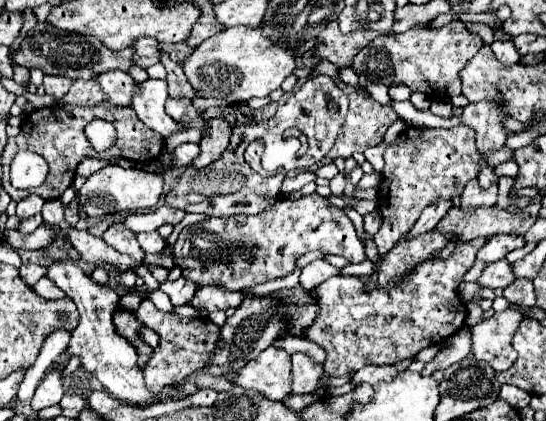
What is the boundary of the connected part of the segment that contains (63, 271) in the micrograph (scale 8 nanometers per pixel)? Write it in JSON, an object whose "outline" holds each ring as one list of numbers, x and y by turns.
{"outline":[[54,262,48,270,46,270,46,278,50,278,60,290,66,292,66,296,70,296,74,300,74,304,78,306,80,312,80,324,78,328,72,332,72,338,68,342,66,348,66,356,72,358,80,358,80,366,84,368,84,372,96,376,102,386,108,390,108,394,112,398,120,398,128,404,152,404,156,402,158,394,150,392,144,384,144,374,142,370,136,366,136,350,134,346,118,336,118,332,114,330,112,324,112,314,116,312,116,306,120,302,118,294,102,284,96,284,94,280,90,280,82,268,74,262]]}

